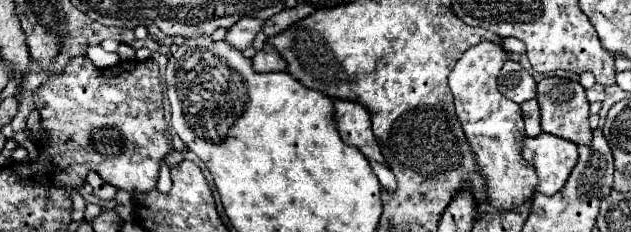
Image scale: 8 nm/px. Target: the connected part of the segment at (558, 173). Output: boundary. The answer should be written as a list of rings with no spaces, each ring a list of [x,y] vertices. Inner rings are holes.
[[[546,132],[522,140],[522,158],[532,164],[538,174],[536,190],[550,196],[564,186],[568,174],[576,164],[576,156],[576,144]]]

